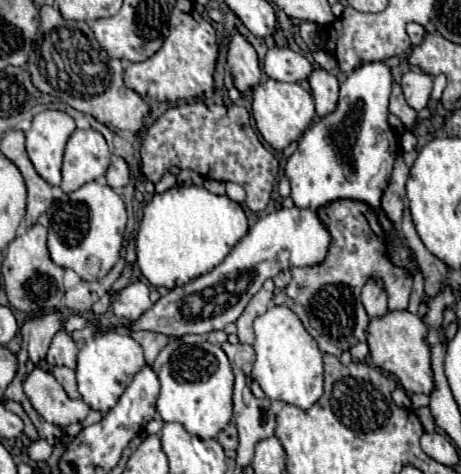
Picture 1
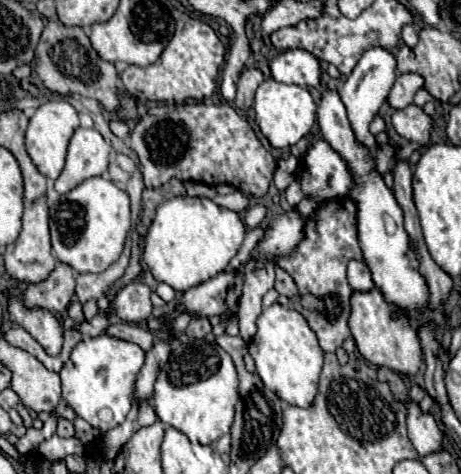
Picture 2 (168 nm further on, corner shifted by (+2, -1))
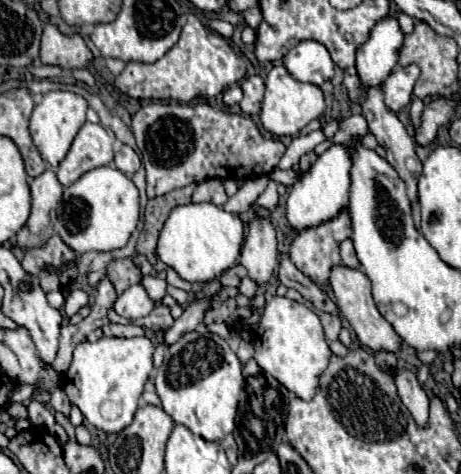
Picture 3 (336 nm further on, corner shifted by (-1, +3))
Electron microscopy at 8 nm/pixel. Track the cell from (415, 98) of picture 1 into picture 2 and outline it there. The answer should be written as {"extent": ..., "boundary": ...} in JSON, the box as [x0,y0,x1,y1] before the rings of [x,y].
{"extent":[388,74,424,110],"boundary":[[[402,74],[402,76],[398,76],[392,90],[390,90],[388,104],[392,108],[396,108],[396,110],[406,108],[408,104],[414,102],[414,96],[422,86],[424,86],[424,80],[418,74]]]}

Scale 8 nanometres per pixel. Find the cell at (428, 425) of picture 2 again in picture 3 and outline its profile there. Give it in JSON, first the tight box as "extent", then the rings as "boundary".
{"extent":[393,368,429,426],"boundary":[[[395,368],[393,380],[395,380],[401,402],[409,408],[409,412],[413,414],[417,424],[425,426],[427,418],[429,418],[429,398],[425,394],[425,390],[421,388],[421,384],[417,382],[415,374],[409,372],[407,368]]]}

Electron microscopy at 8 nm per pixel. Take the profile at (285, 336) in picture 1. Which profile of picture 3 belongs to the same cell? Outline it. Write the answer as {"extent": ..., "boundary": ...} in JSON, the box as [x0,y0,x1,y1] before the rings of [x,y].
{"extent":[253,296,331,400],"boundary":[[[275,296],[263,308],[259,328],[253,336],[253,344],[255,344],[253,358],[265,372],[275,376],[289,392],[297,394],[299,398],[303,400],[313,398],[319,384],[319,376],[323,374],[331,358],[331,350],[325,342],[321,322],[315,312],[311,312],[307,306],[295,300]]]}

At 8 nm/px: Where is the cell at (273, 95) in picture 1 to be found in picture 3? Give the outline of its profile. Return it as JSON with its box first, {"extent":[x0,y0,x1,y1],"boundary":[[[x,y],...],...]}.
{"extent":[261,66,325,136],"boundary":[[[275,66],[265,80],[265,100],[261,108],[261,124],[273,136],[299,136],[301,128],[319,118],[325,110],[323,92],[315,84],[303,84],[295,80],[285,66]]]}

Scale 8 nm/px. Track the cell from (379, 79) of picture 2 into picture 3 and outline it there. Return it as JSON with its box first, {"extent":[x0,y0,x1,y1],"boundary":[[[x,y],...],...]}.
{"extent":[357,16,403,86],"boundary":[[[393,16],[381,18],[367,42],[357,50],[357,74],[363,86],[377,86],[391,74],[403,44],[403,32]]]}

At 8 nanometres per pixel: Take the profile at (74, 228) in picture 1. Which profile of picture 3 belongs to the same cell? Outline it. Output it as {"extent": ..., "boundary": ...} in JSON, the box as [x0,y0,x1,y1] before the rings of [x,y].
{"extent":[55,166,139,254],"boundary":[[[101,166],[85,172],[77,182],[63,190],[61,212],[55,222],[55,232],[77,254],[91,250],[107,252],[127,244],[139,222],[139,192],[137,186],[115,166]]]}

